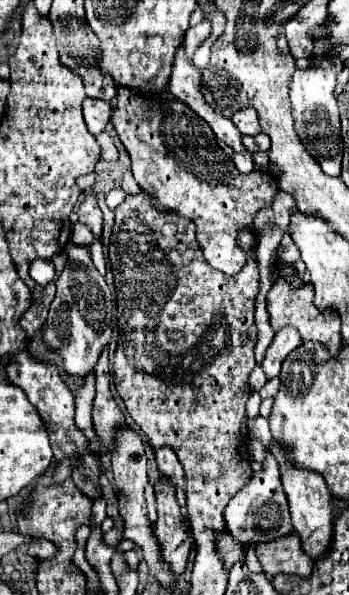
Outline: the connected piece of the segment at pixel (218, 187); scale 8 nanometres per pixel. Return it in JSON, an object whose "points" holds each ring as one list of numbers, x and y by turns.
{"points":[[118,85,116,99,118,105,112,113,112,125,130,155,132,175,136,183,144,191,148,191,148,195,154,199,154,205,158,201,162,207,176,211,176,215,188,217,196,223,196,239,204,251,208,265,228,275,238,273,246,263,246,255,244,251,240,251,240,247,236,247,236,235,244,227,256,231,252,227,252,219,260,207,272,205,272,199,278,191,276,177,272,173,260,173,260,171,240,175,234,169,230,157,218,147,216,137,212,135,212,129,204,123,204,119,200,119,186,103,178,99,164,99,162,95,160,97,154,95,146,99,144,93,124,85]]}

